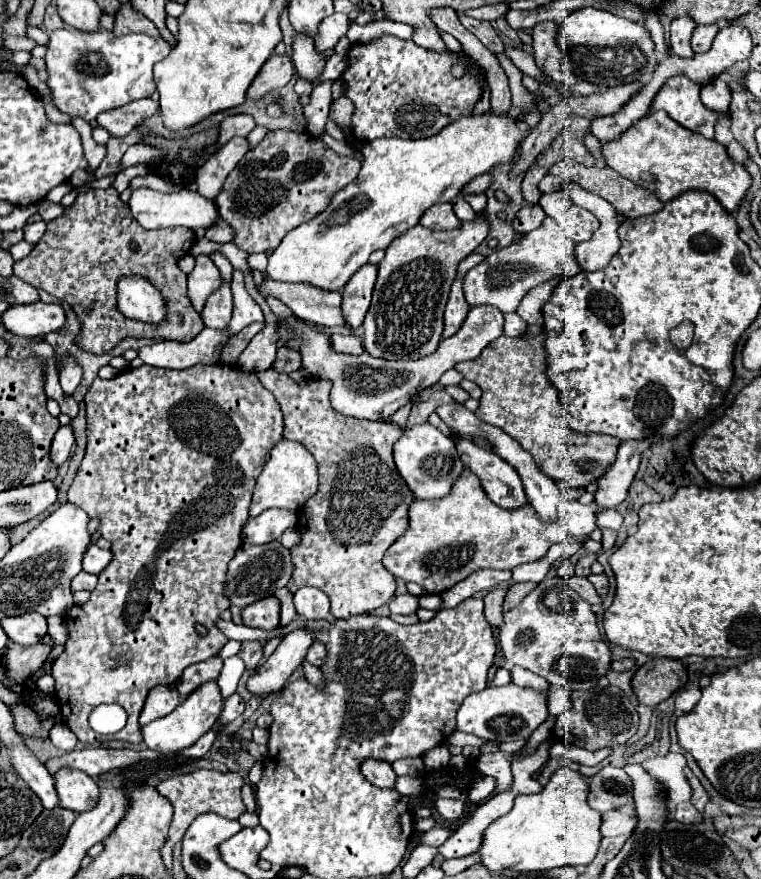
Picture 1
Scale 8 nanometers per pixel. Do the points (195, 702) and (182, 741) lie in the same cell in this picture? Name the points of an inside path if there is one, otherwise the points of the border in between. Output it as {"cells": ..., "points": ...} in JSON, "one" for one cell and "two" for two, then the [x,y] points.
{"cells":"one","points":[[188,721]]}

